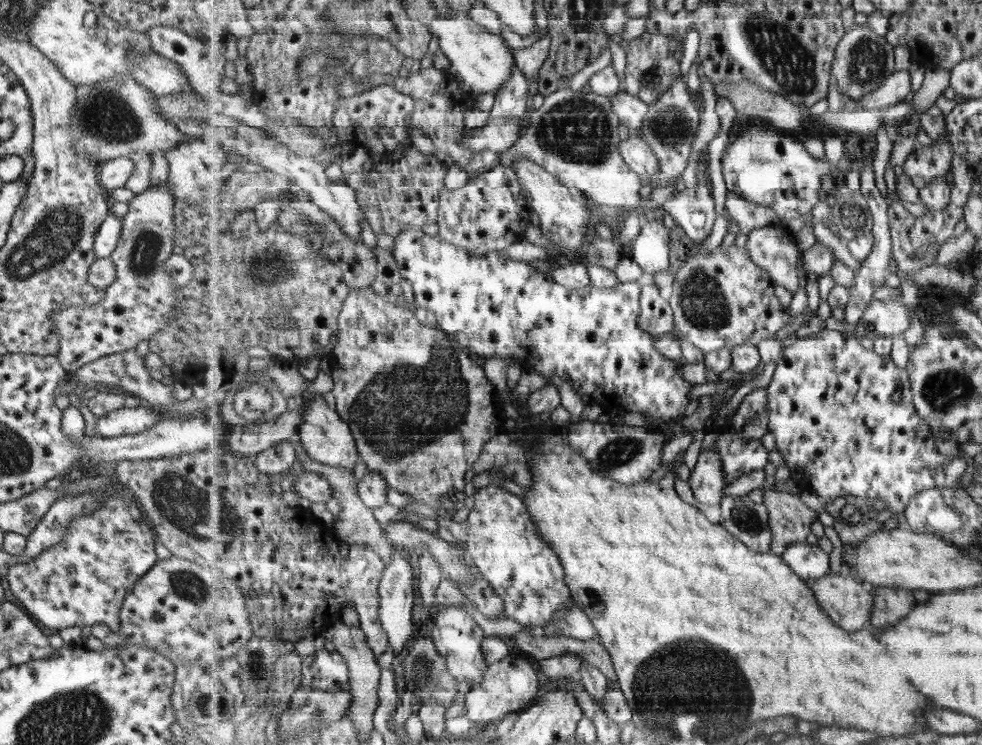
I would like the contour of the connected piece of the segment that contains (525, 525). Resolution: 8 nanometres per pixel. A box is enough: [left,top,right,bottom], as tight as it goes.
[438,485,573,629]

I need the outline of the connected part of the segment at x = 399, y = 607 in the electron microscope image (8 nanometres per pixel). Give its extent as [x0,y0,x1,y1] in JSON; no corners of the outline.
[380,551,415,656]

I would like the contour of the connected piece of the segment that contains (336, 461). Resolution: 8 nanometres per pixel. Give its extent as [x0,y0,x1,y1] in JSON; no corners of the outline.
[298,394,360,468]

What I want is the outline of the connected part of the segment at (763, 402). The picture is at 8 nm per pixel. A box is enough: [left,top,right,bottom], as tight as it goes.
[730,388,770,438]

